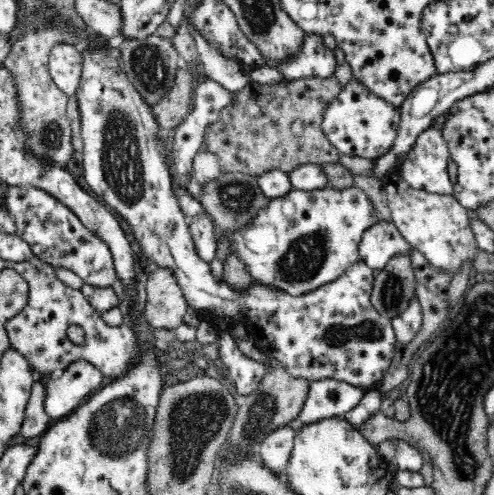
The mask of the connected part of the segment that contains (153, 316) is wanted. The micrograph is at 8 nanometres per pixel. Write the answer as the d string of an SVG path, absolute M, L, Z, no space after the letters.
M154 267L147 283L146 320L152 329L172 330L183 324L189 308L172 271Z

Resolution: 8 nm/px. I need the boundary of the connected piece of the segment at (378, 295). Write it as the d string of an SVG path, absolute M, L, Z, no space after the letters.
M396 255L387 266L376 271L371 292L374 309L387 318L398 317L405 312L416 295L415 273L408 255Z

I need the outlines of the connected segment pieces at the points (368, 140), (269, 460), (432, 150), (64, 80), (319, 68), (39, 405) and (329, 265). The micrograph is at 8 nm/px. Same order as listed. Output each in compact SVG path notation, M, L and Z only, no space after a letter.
M352 79L328 105L321 127L325 138L341 154L375 160L393 145L400 121L399 108L371 93L360 81Z
M292 425L276 428L261 440L260 460L264 467L276 475L284 475L285 466L288 464L296 431Z
M430 127L418 135L414 146L401 163L404 181L414 189L436 194L453 194L448 178L449 148L442 133Z
M59 43L52 47L47 64L53 83L69 97L76 95L80 86L84 56L80 47Z
M305 34L304 44L293 57L285 58L278 66L287 80L296 78L330 78L336 72L336 57L326 47L321 36Z
M35 380L31 386L31 395L27 402L25 417L20 429L20 434L24 438L30 439L34 436L40 436L46 432L46 429L54 422L54 418L49 417L44 411L44 399L46 388Z
M329 186L316 190L292 190L284 196L269 199L269 203L251 221L230 234L230 251L238 254L242 264L246 265L252 283L277 288L298 297L336 281L348 268L361 261L359 245L362 236L378 221L378 213L370 197L356 186L344 190Z

